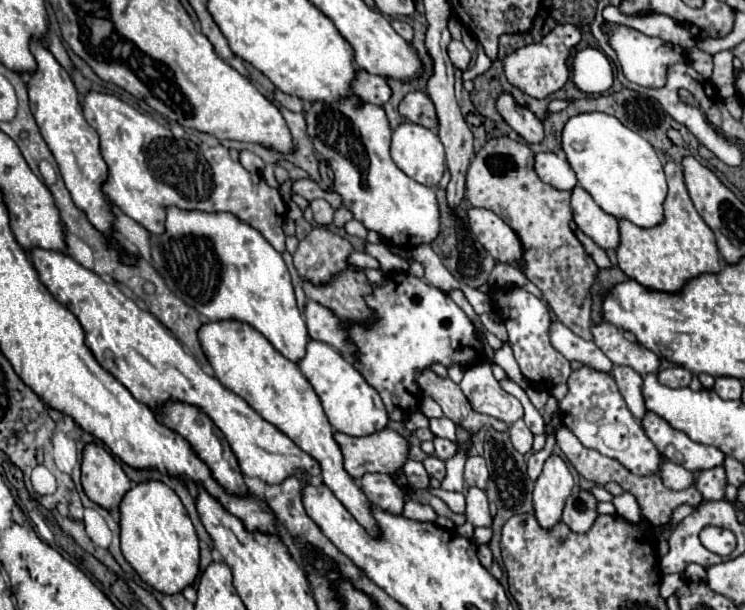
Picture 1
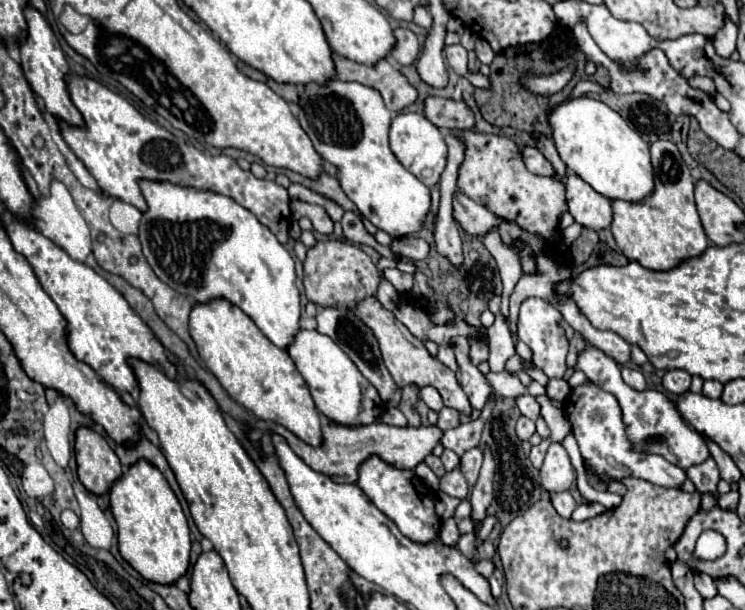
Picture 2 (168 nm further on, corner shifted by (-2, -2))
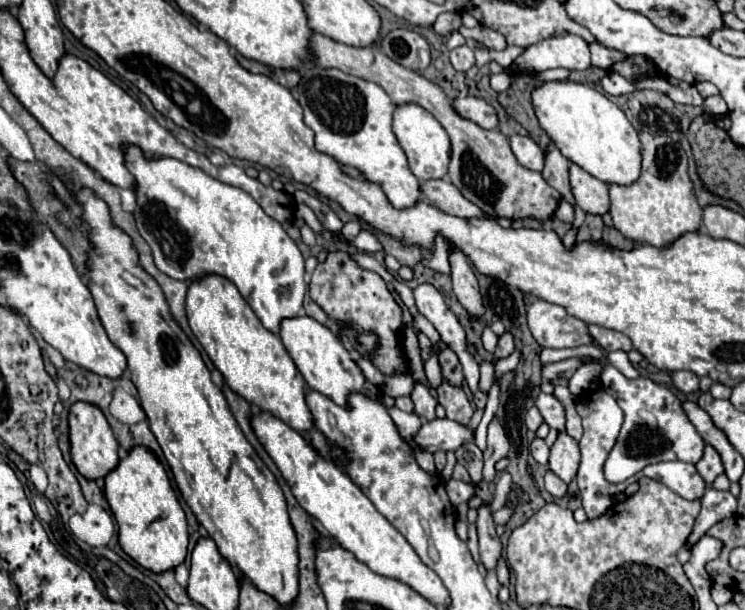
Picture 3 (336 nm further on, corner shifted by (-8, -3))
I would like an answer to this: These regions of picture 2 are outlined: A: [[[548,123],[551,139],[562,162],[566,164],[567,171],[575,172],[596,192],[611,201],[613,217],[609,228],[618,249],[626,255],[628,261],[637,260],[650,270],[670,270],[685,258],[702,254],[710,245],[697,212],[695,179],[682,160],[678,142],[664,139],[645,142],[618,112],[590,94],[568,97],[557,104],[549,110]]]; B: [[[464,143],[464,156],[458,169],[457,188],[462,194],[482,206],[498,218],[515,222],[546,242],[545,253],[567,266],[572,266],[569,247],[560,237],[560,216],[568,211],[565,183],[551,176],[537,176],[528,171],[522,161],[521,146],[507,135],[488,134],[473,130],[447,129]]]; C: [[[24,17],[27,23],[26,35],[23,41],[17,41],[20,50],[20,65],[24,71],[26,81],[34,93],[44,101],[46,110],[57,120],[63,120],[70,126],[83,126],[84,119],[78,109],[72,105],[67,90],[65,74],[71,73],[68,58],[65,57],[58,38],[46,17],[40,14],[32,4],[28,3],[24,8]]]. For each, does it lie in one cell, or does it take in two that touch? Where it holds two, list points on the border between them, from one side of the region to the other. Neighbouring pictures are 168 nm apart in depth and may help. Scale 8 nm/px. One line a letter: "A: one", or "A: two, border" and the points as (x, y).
A: two, border (649, 143), (648, 152), (653, 177), (651, 190), (637, 201), (618, 198), (611, 201)
B: one
C: one

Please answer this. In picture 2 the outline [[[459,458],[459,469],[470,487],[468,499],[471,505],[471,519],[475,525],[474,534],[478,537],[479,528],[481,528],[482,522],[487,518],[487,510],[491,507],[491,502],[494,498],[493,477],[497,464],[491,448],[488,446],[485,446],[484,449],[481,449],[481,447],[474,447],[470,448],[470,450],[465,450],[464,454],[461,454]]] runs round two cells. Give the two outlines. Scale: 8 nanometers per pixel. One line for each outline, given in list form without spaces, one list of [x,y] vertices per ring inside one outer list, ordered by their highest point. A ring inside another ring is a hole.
[[[485,446],[483,449],[483,462],[480,473],[474,487],[469,491],[469,502],[471,505],[471,519],[474,522],[474,534],[478,537],[479,528],[487,518],[487,510],[491,507],[494,498],[493,477],[497,464],[493,457],[491,448]]]
[[[481,447],[470,448],[470,450],[465,450],[459,458],[459,469],[462,475],[466,478],[469,487],[474,487],[483,462],[483,449]]]

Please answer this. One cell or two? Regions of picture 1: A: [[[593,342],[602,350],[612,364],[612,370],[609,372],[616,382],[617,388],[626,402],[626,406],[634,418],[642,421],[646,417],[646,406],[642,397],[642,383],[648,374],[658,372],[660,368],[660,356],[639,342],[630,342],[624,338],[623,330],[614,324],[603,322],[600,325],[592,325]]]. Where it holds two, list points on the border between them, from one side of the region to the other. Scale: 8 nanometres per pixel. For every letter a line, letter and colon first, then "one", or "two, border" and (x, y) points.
A: two, border (615, 365), (629, 365), (644, 377)

